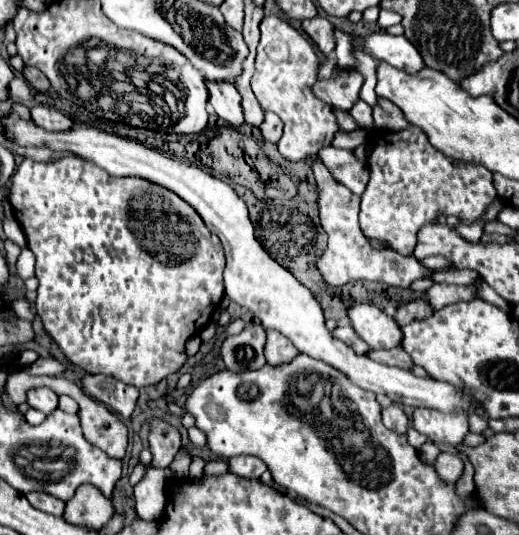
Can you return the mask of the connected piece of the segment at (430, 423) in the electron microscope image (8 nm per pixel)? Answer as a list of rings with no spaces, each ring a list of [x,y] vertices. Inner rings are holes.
[[[416,409],[412,413],[412,427],[426,435],[428,441],[434,443],[462,443],[468,433],[468,417],[466,415],[450,415],[438,413],[434,409]]]

